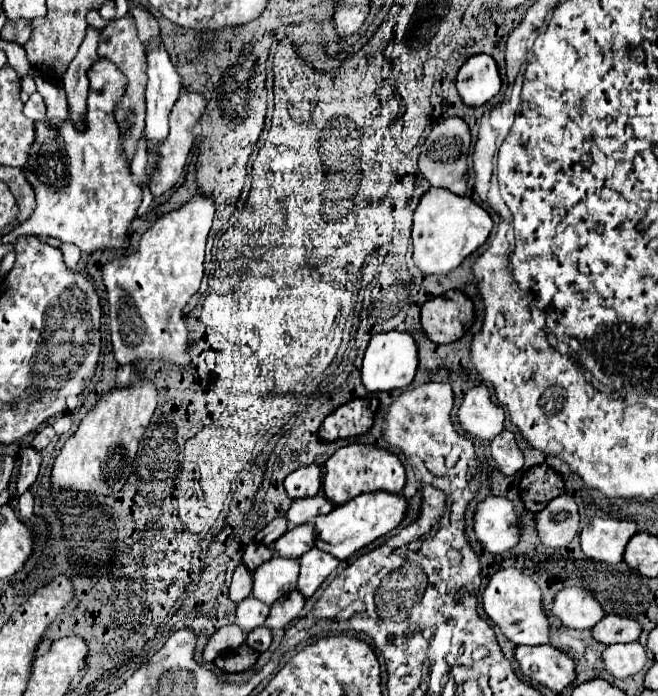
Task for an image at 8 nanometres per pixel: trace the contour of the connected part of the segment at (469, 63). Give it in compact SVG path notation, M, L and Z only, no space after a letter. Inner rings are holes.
M471 55L459 69L457 93L467 107L481 107L499 93L501 77L491 55Z

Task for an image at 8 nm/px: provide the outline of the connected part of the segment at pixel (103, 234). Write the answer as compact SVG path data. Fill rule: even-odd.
M103 57L89 73L85 129L75 129L69 115L63 121L35 121L37 137L23 173L35 191L37 205L33 215L5 235L1 244L15 241L19 235L39 235L73 243L81 251L127 247L127 229L141 205L143 189L135 181L129 161L123 155L121 129L115 121L115 109L125 89L123 73L115 63Z

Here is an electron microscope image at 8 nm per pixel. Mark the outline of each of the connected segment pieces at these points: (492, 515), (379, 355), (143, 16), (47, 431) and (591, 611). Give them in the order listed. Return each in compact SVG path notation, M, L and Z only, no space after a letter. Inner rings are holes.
M495 495L483 499L473 515L473 531L477 541L489 553L497 555L515 547L519 541L519 525L513 503Z
M397 331L377 333L371 337L363 357L361 383L369 393L403 389L413 381L415 369L417 369L417 345L409 333L397 333Z
M135 5L131 9L131 15L135 17L135 25L139 31L139 39L147 41L149 37L153 37L155 33L159 33L159 25L157 19L151 15L151 11L145 5Z
M47 425L47 427L43 427L43 429L35 435L35 439L33 439L33 443L31 443L31 445L33 445L35 449L39 449L39 451L41 451L43 447L47 447L47 445L51 443L51 439L53 439L53 437L55 437L55 429L53 429L53 425Z
M579 587L561 589L551 605L551 613L565 625L577 631L591 629L605 613L601 605Z

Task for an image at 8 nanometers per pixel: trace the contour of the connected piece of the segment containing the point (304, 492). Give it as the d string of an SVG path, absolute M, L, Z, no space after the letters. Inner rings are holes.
M307 465L285 479L285 493L291 499L303 499L313 497L321 489L321 469L317 465Z

